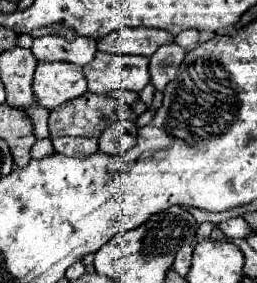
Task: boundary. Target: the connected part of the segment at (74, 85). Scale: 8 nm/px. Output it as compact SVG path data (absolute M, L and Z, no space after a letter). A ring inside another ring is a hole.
M37 64L33 94L39 106L55 110L87 92L83 68L75 64Z

